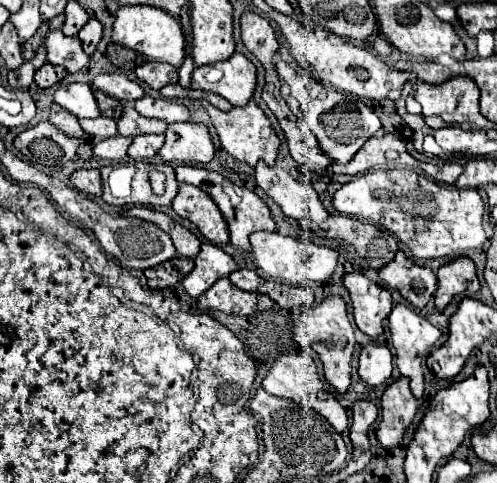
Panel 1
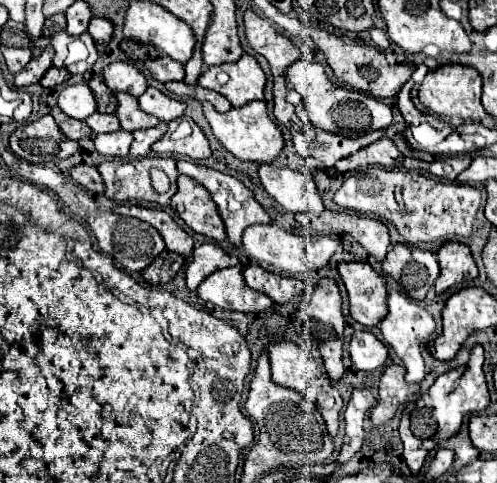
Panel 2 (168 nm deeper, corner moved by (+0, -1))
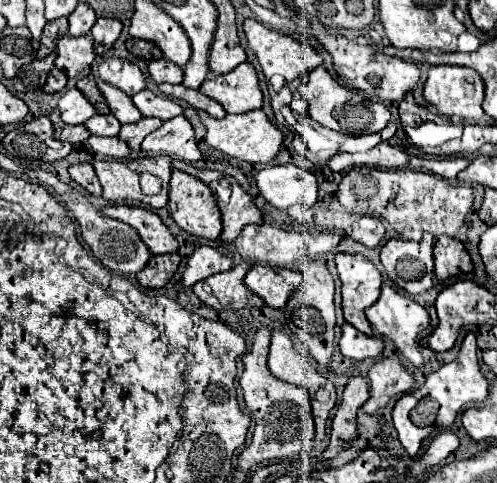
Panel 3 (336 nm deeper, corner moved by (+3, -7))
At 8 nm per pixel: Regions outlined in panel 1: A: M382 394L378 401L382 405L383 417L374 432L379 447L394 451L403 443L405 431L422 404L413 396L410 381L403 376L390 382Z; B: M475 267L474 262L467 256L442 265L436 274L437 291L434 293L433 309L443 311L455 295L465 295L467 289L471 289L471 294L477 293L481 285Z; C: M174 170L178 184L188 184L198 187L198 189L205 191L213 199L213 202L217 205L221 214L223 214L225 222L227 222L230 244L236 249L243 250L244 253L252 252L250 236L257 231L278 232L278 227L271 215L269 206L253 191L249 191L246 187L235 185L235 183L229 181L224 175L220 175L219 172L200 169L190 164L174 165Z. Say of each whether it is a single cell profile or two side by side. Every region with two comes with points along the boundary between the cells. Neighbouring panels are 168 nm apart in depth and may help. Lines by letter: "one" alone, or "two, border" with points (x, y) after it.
A: one
B: one
C: one

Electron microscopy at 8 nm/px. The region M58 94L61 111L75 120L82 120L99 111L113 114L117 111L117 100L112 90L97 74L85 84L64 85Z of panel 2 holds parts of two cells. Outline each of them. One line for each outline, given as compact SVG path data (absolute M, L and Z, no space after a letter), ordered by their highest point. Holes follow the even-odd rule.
M102 74L93 76L87 82L87 86L91 89L93 97L97 104L97 110L101 113L113 114L117 111L117 100L112 90L107 87L103 81Z
M87 83L64 85L58 94L61 111L75 120L82 120L97 112L97 104Z

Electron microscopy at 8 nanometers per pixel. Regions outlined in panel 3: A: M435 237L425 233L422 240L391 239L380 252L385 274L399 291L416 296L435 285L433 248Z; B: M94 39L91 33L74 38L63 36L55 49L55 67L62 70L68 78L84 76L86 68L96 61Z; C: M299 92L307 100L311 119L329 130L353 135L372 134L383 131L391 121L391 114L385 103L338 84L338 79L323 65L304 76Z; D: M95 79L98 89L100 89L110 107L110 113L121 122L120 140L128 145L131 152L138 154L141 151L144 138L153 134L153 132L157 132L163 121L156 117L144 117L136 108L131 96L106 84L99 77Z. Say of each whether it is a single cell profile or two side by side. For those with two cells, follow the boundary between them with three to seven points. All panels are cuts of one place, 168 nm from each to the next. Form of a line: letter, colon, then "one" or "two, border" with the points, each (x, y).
A: one
B: one
C: one
D: two, border (145, 117), (138, 122), (121, 125)

